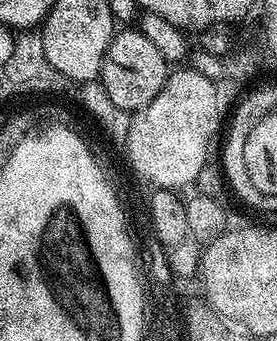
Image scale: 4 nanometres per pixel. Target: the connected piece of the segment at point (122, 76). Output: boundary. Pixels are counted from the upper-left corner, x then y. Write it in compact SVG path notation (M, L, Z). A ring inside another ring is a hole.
M140 28L122 29L125 29L122 33L120 30L113 34L109 50L105 52L105 62L101 65L99 80L115 107L126 111L138 110L147 107L147 103L151 103L151 99L159 95L170 75L171 65L159 51L159 47L155 47L155 43L151 43L151 39L141 33Z

